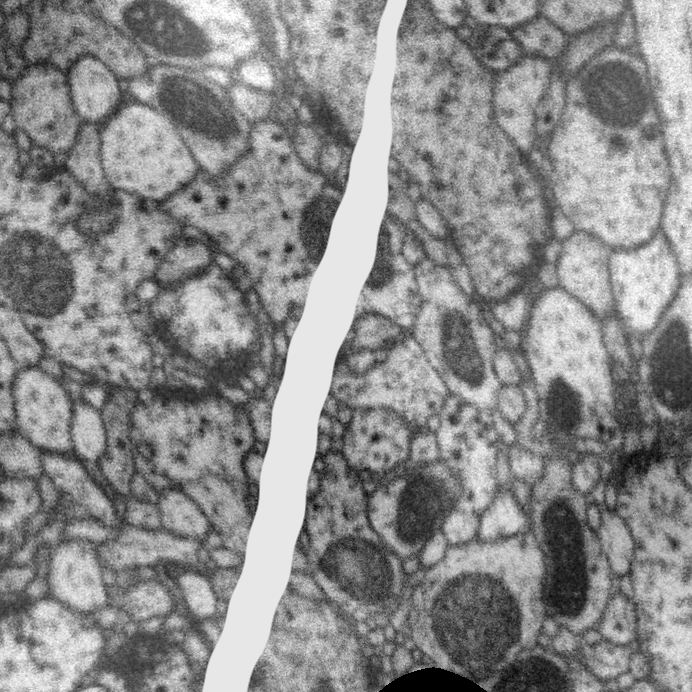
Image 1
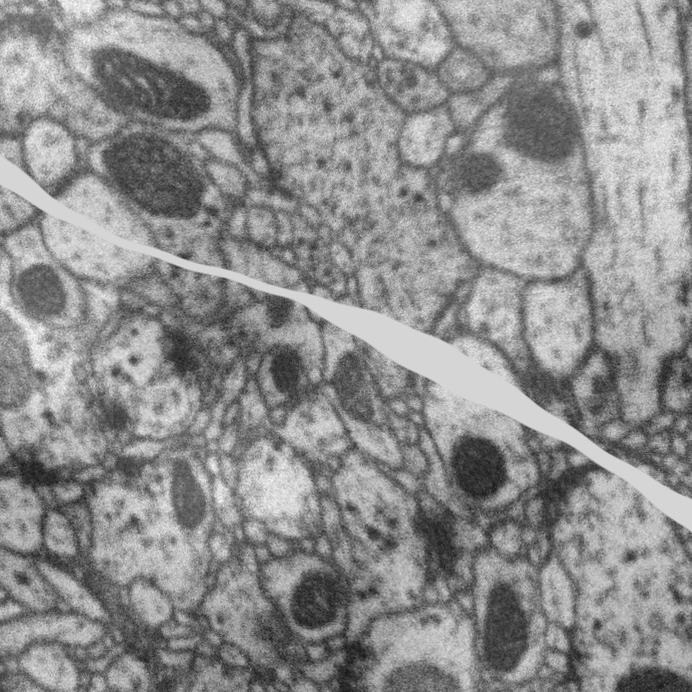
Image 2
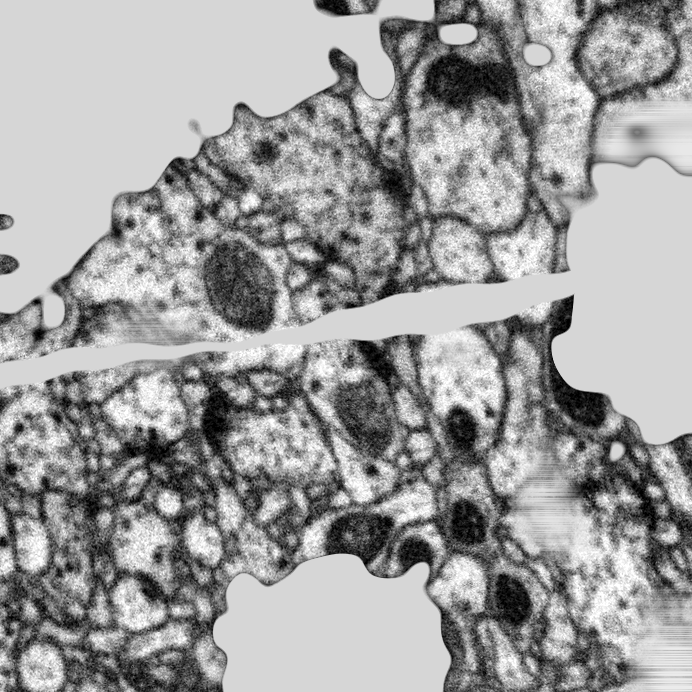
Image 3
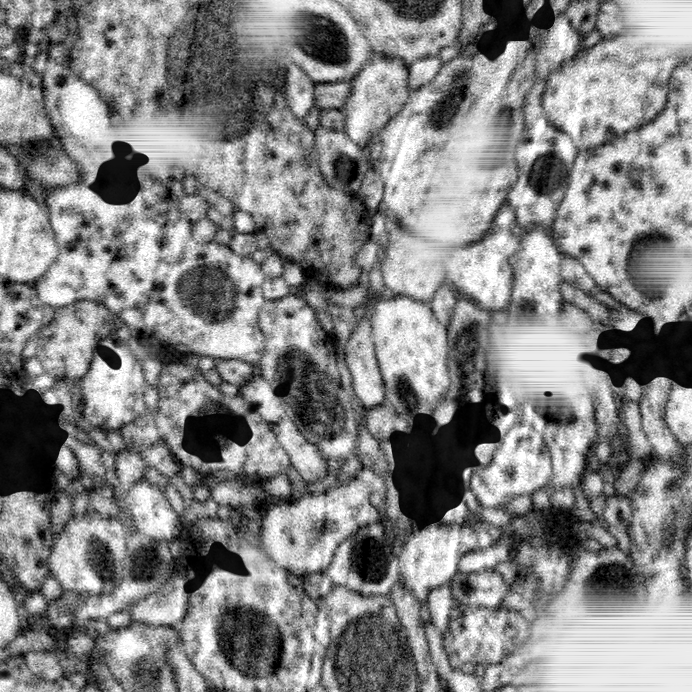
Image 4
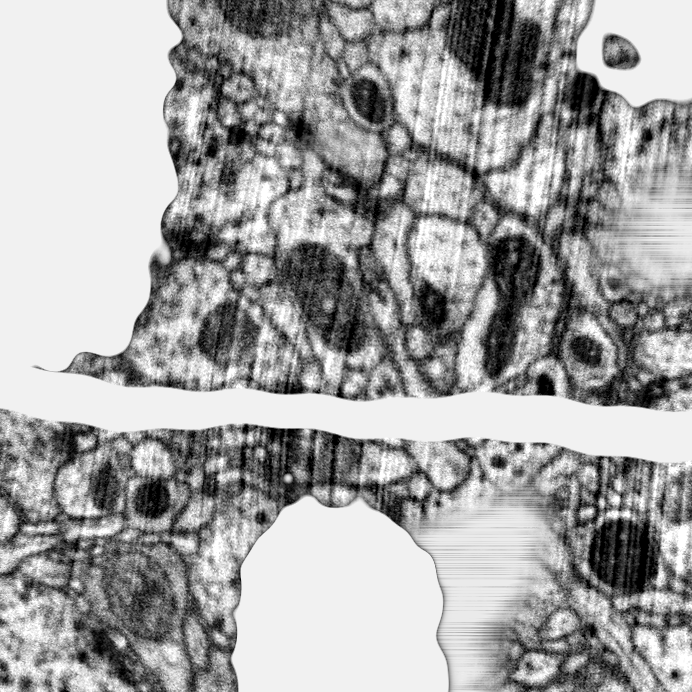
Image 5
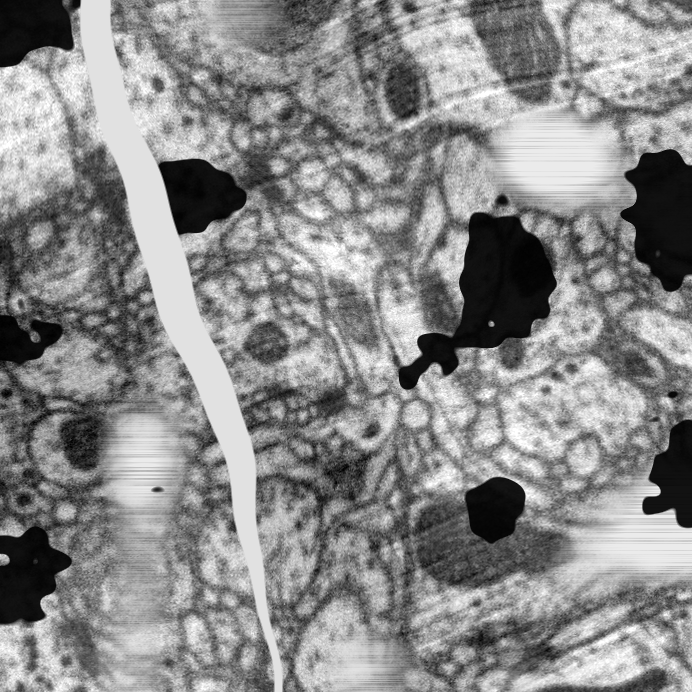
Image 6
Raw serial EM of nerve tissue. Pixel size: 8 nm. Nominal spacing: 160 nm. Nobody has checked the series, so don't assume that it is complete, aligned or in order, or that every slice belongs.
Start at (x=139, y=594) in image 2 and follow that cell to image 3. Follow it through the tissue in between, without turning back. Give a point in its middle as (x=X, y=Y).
(x=136, y=606)

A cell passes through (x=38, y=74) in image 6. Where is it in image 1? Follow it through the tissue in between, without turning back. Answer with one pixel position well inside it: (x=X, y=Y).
(x=143, y=153)

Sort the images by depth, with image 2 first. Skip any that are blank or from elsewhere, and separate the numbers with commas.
2, 1, 3, 4, 5, 6

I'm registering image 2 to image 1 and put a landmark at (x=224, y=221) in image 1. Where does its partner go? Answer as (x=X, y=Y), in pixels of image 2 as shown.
(x=163, y=287)

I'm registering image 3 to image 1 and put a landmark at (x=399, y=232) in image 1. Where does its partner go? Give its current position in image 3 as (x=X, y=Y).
(x=280, y=272)

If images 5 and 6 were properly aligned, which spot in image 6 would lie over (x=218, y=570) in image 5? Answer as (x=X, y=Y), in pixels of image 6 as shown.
(x=217, y=539)

